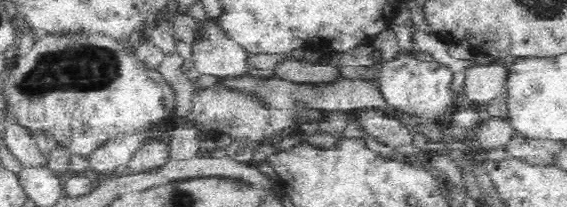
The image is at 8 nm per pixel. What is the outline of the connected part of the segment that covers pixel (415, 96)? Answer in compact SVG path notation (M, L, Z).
M416 52L394 58L380 67L377 80L381 85L381 92L388 104L410 116L438 118L444 120L444 113L449 107L455 107L456 99L451 88L452 74L444 64L435 60L426 62L415 57Z

